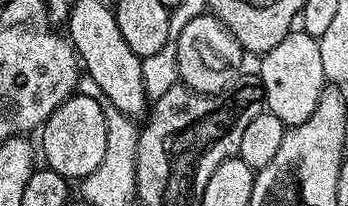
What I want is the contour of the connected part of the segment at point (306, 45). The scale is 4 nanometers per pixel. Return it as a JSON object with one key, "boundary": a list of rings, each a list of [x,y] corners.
{"boundary":[[[293,29],[286,38],[278,41],[278,45],[274,45],[274,49],[263,52],[261,59],[264,60],[260,63],[258,82],[264,86],[266,110],[274,113],[285,128],[302,125],[302,121],[314,113],[318,97],[322,97],[326,86],[317,36]]]}

